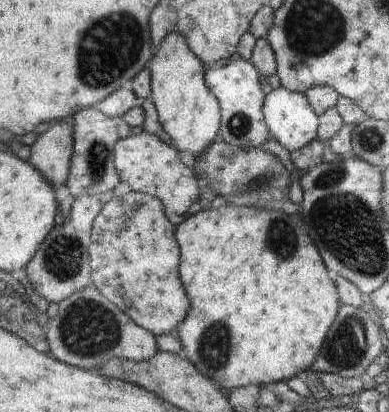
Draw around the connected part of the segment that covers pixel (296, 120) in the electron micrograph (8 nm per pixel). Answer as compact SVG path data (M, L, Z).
M279 85L278 88L271 89L268 94L264 95L264 102L260 110L270 131L270 137L290 152L304 148L317 135L318 115L314 114L303 94L290 92Z

